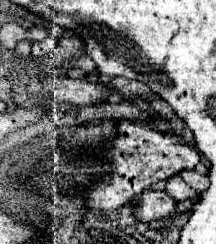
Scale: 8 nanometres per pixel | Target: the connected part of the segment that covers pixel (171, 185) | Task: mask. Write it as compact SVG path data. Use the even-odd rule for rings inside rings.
M181 176L169 178L169 180L167 180L167 186L165 186L165 192L167 192L171 198L175 198L175 202L187 200L187 198L191 198L191 196L195 196L195 194L197 194L191 186L187 186L187 184L183 182L183 178L181 178Z

